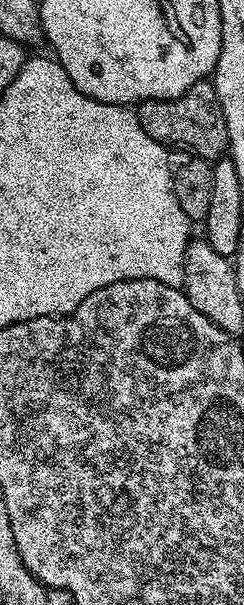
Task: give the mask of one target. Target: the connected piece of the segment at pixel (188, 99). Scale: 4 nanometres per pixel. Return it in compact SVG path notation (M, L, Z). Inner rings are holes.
M204 80L193 84L193 88L176 98L150 98L147 102L138 103L137 113L141 128L145 128L153 140L162 142L168 148L192 150L208 160L218 160L228 153L225 112L221 108L221 100L217 100L214 81Z

